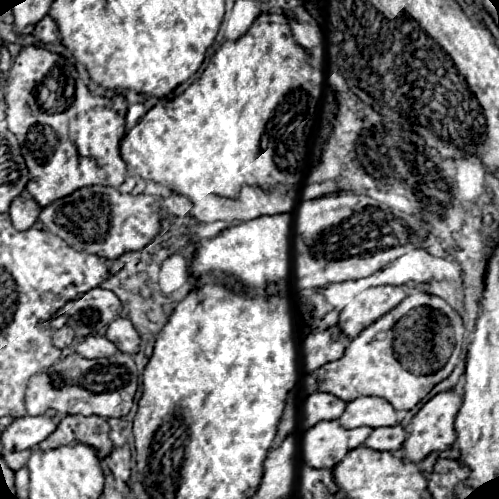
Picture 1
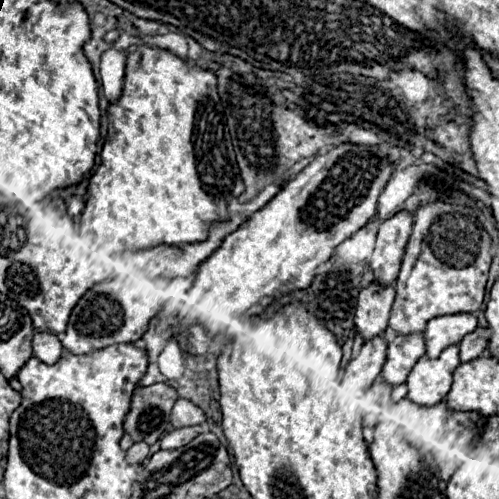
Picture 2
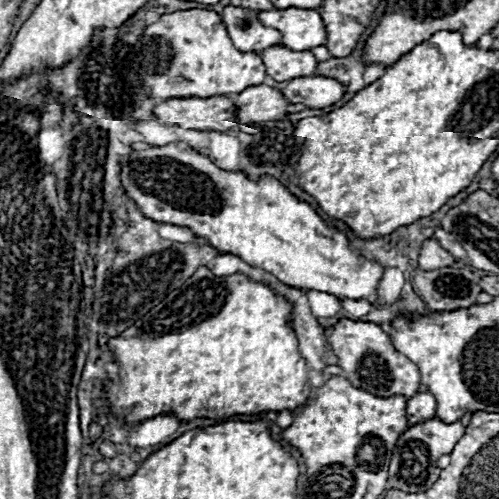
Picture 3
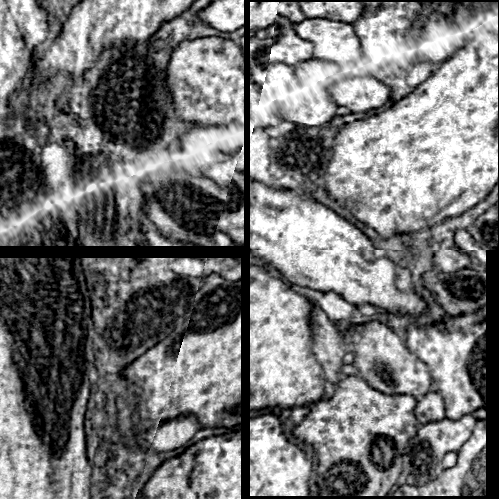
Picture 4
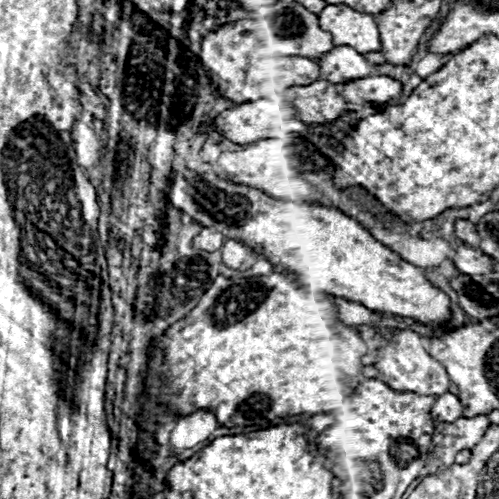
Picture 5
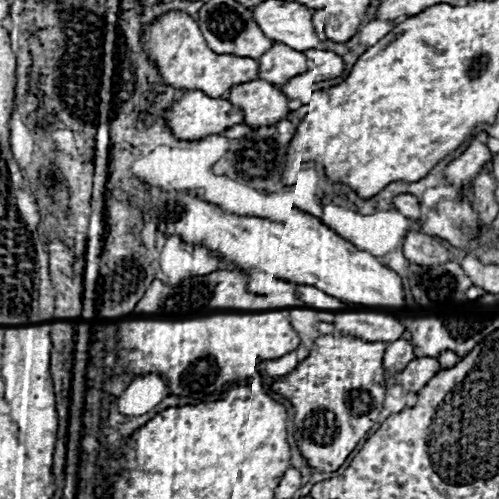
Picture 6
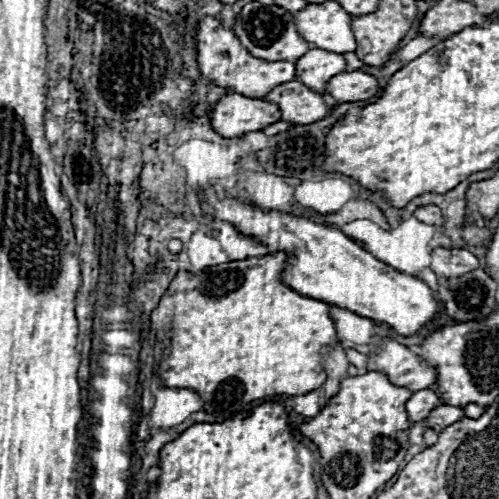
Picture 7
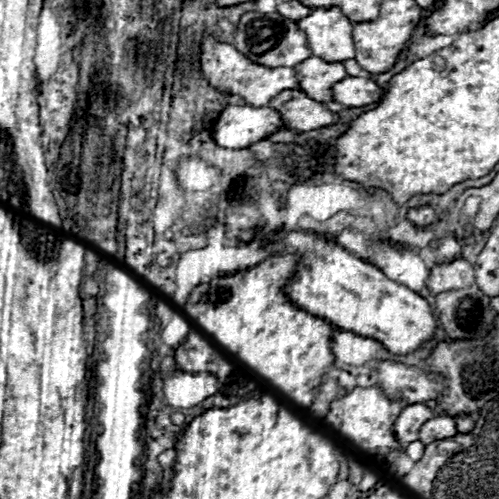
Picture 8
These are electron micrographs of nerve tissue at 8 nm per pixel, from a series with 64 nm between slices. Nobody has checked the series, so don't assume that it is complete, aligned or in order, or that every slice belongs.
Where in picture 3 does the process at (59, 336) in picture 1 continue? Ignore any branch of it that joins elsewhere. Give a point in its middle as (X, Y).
(494, 285)

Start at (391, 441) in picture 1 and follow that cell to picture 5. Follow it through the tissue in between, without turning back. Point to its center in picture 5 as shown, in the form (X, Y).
(312, 2)

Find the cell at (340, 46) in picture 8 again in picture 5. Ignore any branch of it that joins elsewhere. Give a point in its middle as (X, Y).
(350, 28)

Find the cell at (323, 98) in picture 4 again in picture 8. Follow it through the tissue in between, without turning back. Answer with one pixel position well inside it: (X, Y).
(298, 113)

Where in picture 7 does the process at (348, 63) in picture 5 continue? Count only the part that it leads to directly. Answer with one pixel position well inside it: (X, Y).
(314, 70)

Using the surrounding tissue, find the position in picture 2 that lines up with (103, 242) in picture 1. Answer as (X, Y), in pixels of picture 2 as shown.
(128, 326)

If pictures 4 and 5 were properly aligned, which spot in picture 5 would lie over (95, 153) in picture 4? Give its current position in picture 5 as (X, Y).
(122, 135)

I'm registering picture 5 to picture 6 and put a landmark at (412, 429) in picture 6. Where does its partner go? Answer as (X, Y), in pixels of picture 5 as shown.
(461, 476)

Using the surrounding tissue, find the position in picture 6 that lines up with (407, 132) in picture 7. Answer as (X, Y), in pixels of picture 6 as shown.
(380, 111)

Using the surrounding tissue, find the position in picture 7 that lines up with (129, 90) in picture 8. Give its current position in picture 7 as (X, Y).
(136, 80)

